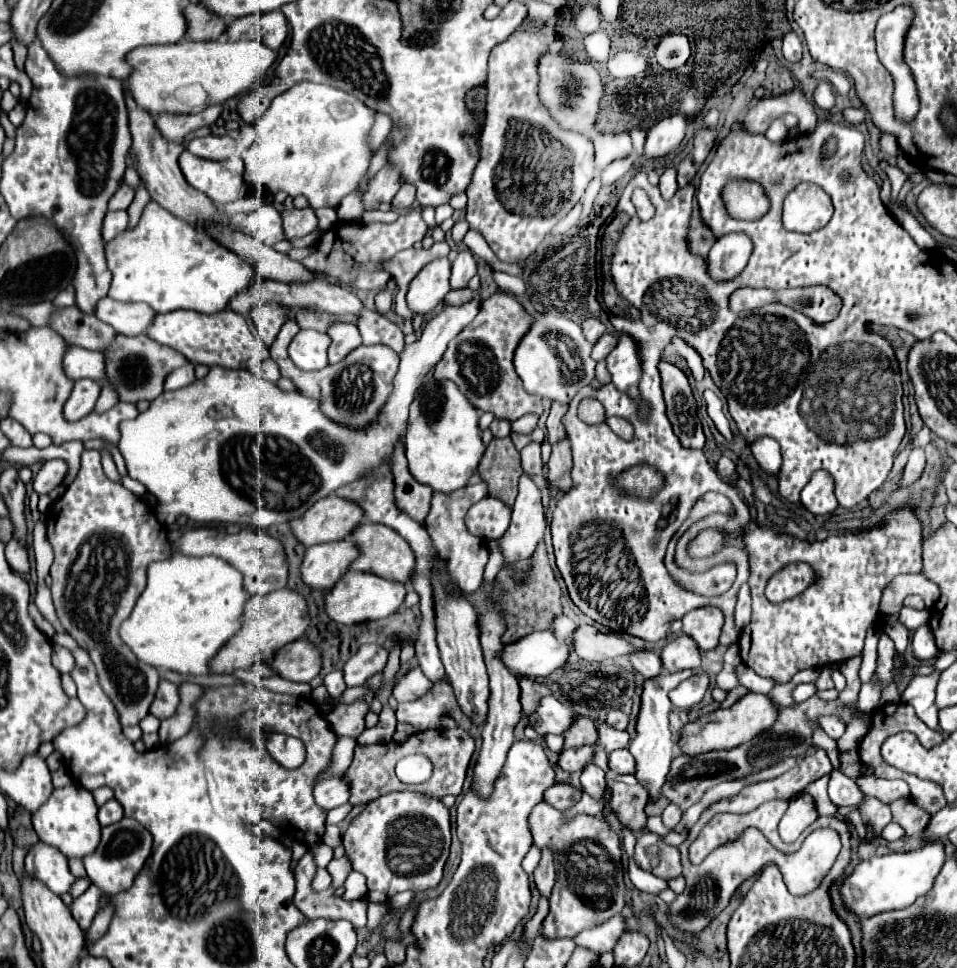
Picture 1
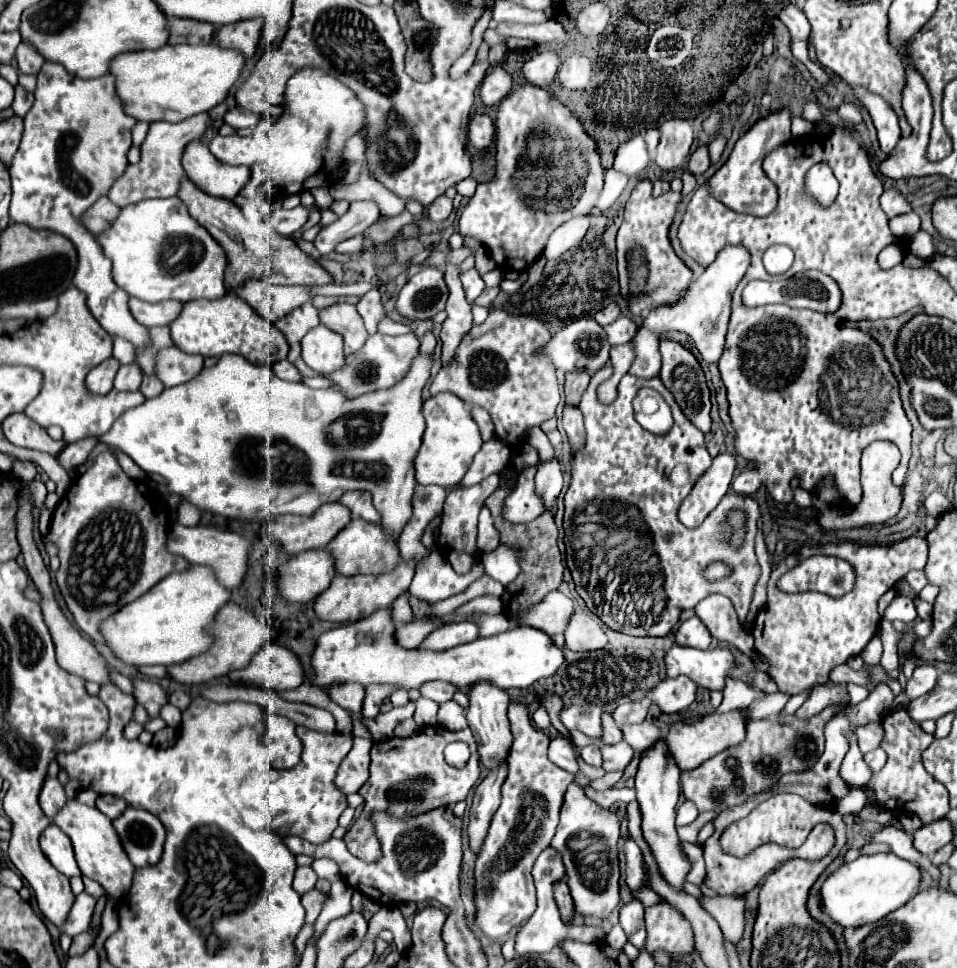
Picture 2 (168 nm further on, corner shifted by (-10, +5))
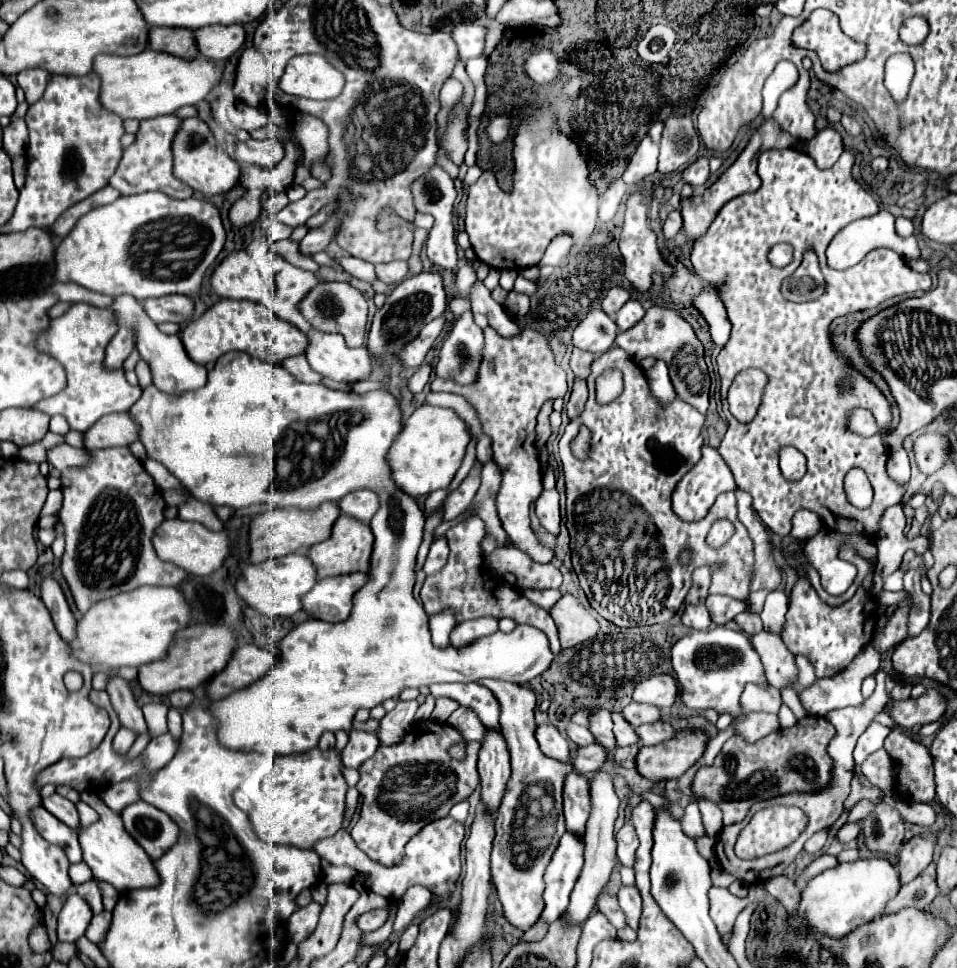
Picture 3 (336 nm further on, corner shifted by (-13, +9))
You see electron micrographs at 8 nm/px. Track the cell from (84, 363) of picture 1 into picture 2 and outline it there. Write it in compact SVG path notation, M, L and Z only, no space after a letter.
M121 365L115 375L117 391L139 391L141 387L141 371L137 371L137 365Z

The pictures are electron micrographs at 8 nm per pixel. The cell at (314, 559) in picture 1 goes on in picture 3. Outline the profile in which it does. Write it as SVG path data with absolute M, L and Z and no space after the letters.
M292 553L278 559L268 559L256 565L246 565L236 581L238 597L268 617L290 617L300 609L300 597L316 585L316 569L312 561L302 553Z

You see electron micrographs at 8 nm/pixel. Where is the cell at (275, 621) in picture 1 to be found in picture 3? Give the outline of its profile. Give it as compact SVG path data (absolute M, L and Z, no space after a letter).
M190 625L174 635L172 647L168 649L164 659L146 663L138 667L138 683L140 687L150 695L170 695L178 689L196 689L210 681L216 673L226 667L228 657L232 657L232 651L236 649L238 639L234 631L228 631L228 627L216 627L216 625Z

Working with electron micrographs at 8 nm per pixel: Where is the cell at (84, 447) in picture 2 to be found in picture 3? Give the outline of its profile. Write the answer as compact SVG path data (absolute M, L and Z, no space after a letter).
M112 413L104 415L96 425L86 431L86 449L104 449L118 445L132 445L138 441L140 427L130 417L130 413Z

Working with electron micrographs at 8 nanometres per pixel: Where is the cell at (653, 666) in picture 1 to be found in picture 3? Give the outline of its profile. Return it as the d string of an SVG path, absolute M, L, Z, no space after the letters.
M726 625L714 627L710 631L692 631L676 641L672 647L672 667L680 689L680 699L688 709L694 711L714 709L718 715L728 713L738 717L740 695L746 683L768 687L758 651L744 633Z

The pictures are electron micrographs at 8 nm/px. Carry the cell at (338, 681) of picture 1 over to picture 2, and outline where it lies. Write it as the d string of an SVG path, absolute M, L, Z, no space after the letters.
M337 683L337 685L331 685L327 691L329 691L331 701L341 705L343 709L353 711L353 713L361 711L361 703L363 703L363 695L365 695L363 685L357 685L357 683Z

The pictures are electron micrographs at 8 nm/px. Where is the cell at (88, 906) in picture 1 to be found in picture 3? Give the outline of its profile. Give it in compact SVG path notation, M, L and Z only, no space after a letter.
M72 893L66 899L66 903L58 915L58 939L74 943L76 939L80 939L84 935L90 919L92 919L92 909L88 907L88 903L84 903L84 899L80 899L80 895Z

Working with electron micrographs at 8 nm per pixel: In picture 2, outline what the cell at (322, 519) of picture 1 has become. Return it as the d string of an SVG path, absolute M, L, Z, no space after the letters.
M325 503L309 517L283 515L273 521L271 535L285 547L289 555L325 547L335 535L347 527L351 511L343 503Z

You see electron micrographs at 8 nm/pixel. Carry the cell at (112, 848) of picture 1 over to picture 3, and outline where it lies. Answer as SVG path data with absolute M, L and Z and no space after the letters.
M146 801L128 805L120 815L126 831L146 849L154 861L178 841L178 825L164 811Z

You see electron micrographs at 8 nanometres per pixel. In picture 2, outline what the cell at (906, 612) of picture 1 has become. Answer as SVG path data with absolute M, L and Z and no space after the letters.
M897 595L897 597L891 601L891 605L885 609L885 619L887 619L887 621L899 619L899 621L903 621L903 623L909 625L909 623L913 623L917 617L919 617L919 615L917 615L917 607L915 607L913 599L911 599L911 597L905 597L905 595Z

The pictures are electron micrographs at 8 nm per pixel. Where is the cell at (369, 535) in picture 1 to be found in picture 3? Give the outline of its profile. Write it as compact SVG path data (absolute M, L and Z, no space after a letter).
M342 513L336 519L336 523L332 525L330 537L322 543L312 545L306 551L306 557L314 563L318 581L324 579L324 577L336 577L336 575L348 575L348 573L356 573L356 571L368 571L370 555L372 555L372 543L374 543L374 535L370 531L370 525L360 523L358 519L352 519L352 517Z

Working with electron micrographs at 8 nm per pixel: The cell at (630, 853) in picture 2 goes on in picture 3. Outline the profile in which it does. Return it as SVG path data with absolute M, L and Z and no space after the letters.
M624 823L622 829L616 831L616 843L618 843L618 859L622 861L622 865L626 867L632 867L634 865L634 853L636 853L636 847L638 847L638 837L636 837L636 831L630 823Z

